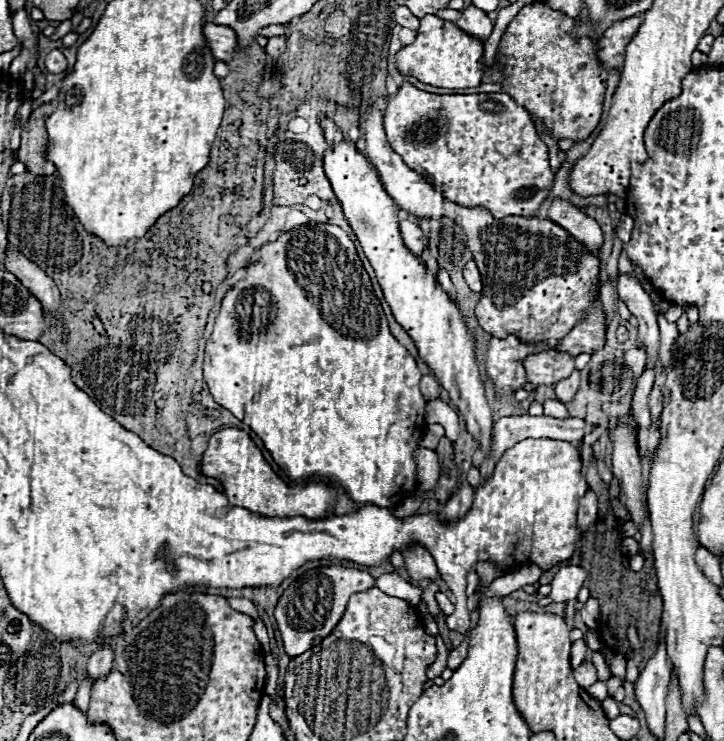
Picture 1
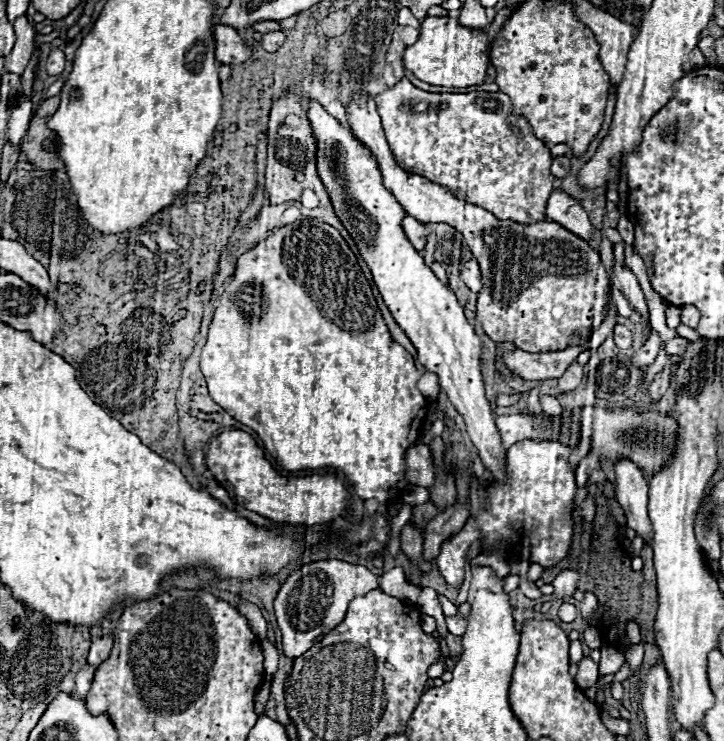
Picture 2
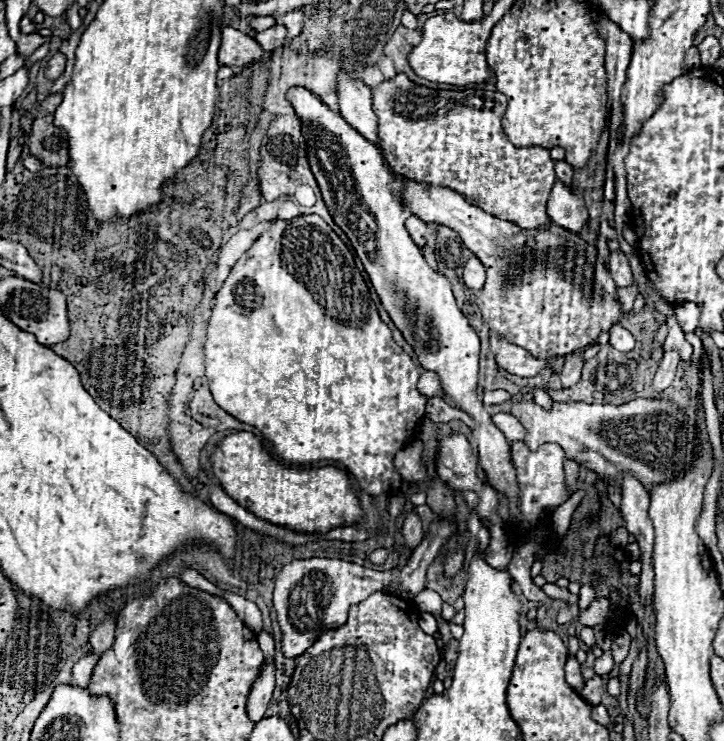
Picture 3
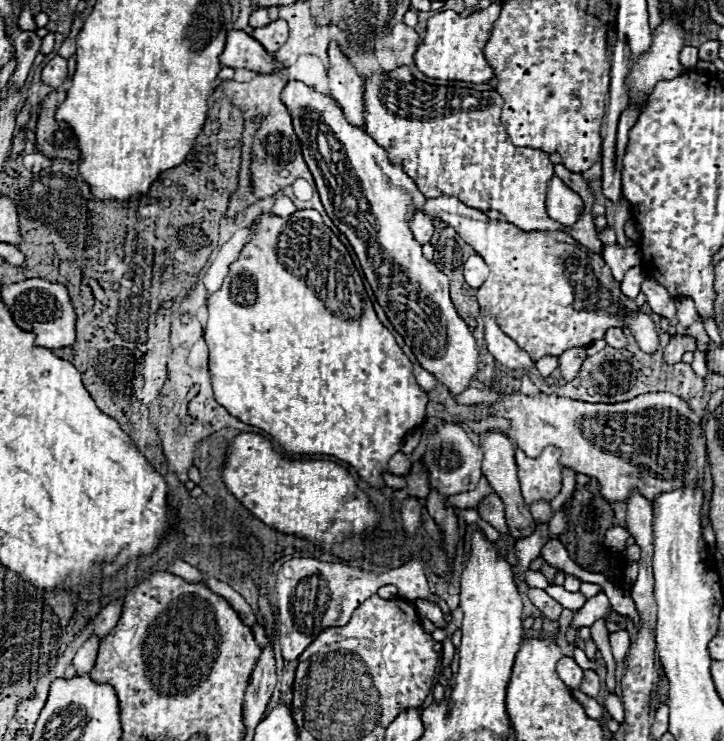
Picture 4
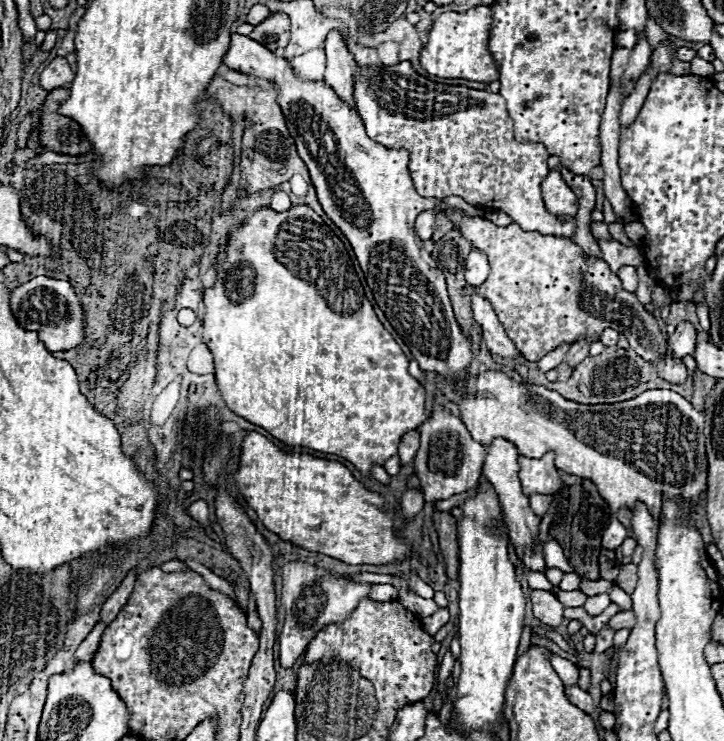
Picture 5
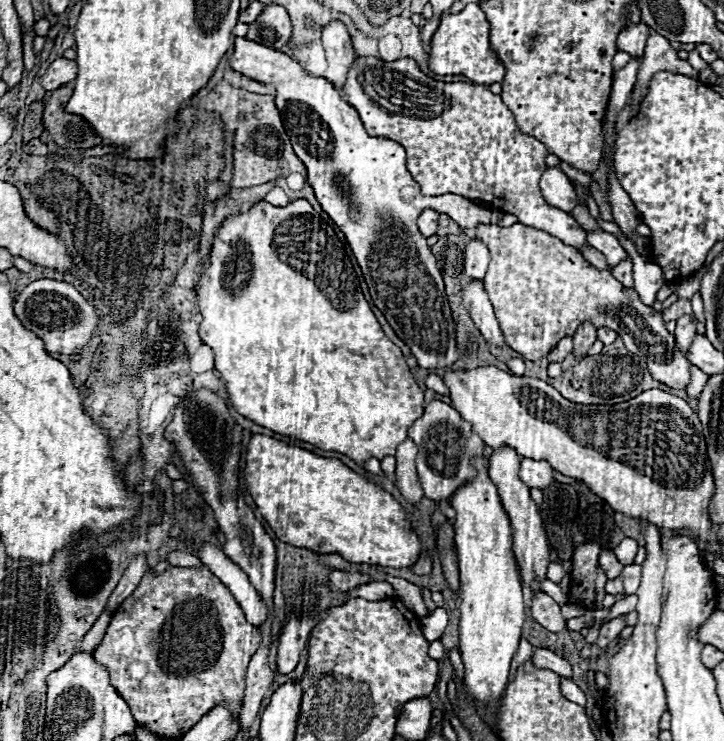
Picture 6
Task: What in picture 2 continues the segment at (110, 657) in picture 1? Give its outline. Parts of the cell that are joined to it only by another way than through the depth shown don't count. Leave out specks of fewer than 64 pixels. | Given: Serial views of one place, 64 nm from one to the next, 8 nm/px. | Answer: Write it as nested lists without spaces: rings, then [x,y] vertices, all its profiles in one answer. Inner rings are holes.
[[[102,636],[102,638],[94,640],[92,648],[90,648],[90,654],[88,654],[88,664],[94,666],[94,668],[100,668],[110,658],[112,644],[114,644],[112,636]]]

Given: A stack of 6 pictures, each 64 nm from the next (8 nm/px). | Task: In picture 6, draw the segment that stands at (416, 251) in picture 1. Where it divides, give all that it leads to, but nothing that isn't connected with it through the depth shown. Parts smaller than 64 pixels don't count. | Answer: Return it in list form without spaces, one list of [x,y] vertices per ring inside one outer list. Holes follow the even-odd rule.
[[[430,208],[424,210],[420,214],[420,218],[418,218],[418,228],[420,228],[422,236],[424,238],[430,238],[436,232],[436,226],[438,226],[438,212],[434,212]]]

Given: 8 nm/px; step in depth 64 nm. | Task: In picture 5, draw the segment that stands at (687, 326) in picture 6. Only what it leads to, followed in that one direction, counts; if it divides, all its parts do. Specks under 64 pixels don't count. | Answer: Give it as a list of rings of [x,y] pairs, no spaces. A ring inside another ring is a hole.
[[[680,322],[676,326],[676,332],[668,336],[668,354],[672,358],[684,358],[686,354],[692,354],[696,348],[696,330],[690,322]]]

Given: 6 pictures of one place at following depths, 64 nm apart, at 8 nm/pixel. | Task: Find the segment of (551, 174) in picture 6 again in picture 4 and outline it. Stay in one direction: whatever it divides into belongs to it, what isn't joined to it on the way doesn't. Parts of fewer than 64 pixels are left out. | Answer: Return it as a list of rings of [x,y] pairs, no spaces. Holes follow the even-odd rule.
[[[554,176],[548,184],[548,196],[546,196],[546,210],[550,218],[560,222],[562,226],[574,226],[584,212],[584,202],[582,198],[566,188],[558,176]]]

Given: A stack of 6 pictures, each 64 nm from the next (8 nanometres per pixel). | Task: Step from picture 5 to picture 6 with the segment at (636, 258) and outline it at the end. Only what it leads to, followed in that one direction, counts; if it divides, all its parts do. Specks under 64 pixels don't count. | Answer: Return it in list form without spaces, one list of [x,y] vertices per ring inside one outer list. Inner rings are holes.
[[[590,232],[588,234],[588,242],[598,248],[604,256],[606,256],[606,262],[610,264],[610,268],[614,268],[616,264],[620,264],[622,260],[628,258],[628,252],[620,246],[620,242],[608,234],[608,232]]]

